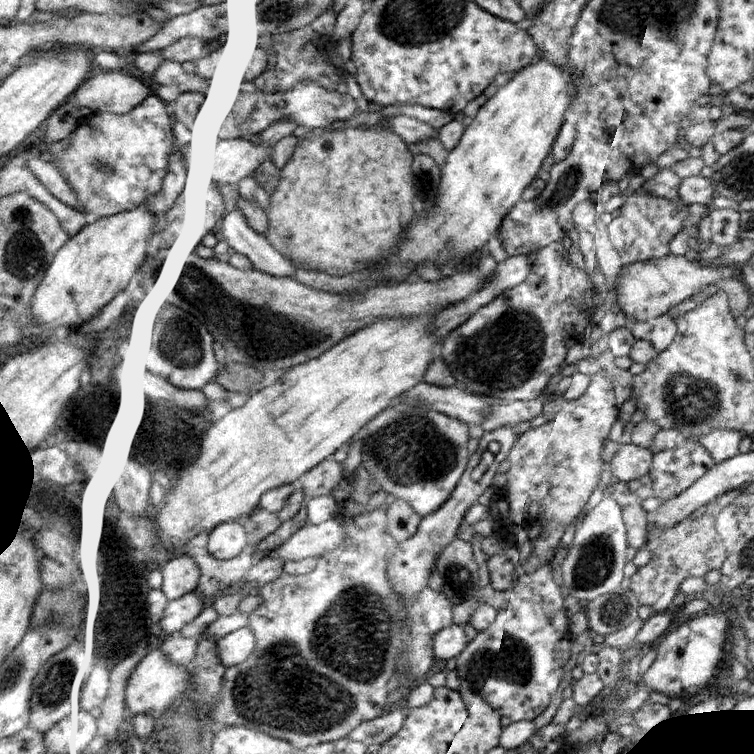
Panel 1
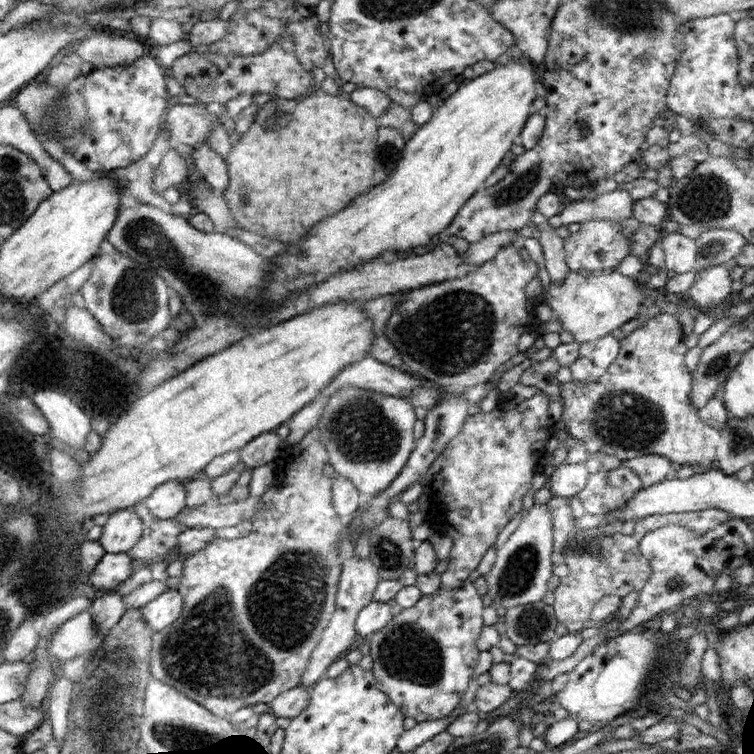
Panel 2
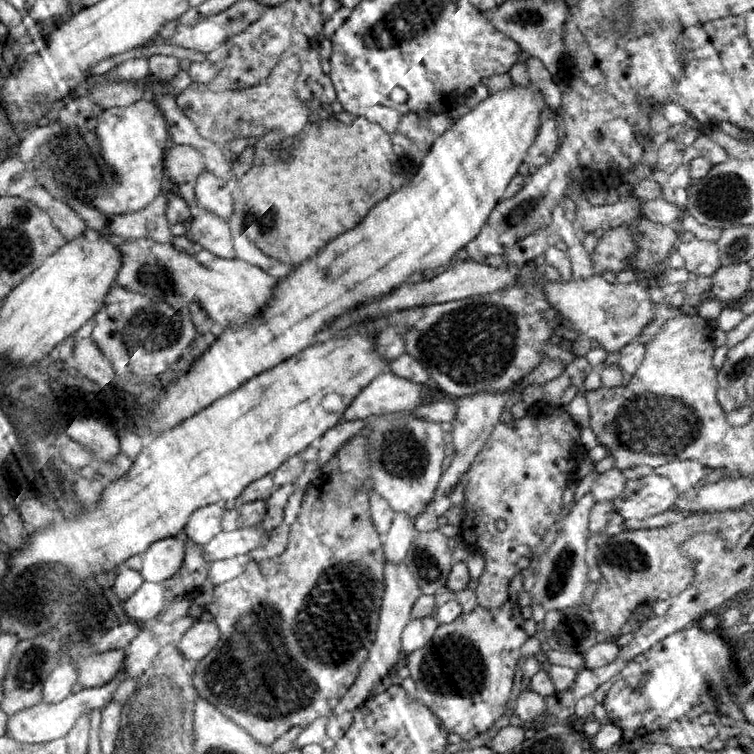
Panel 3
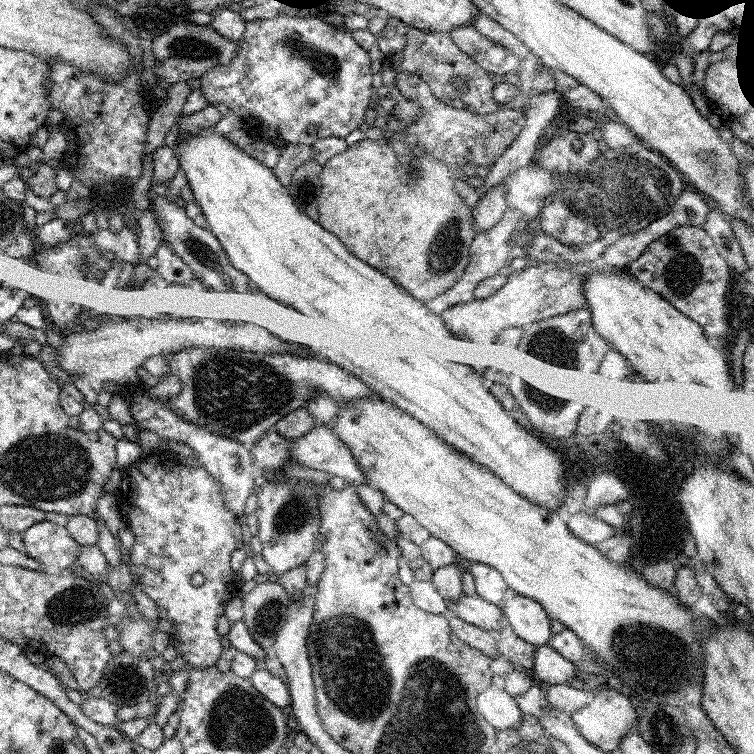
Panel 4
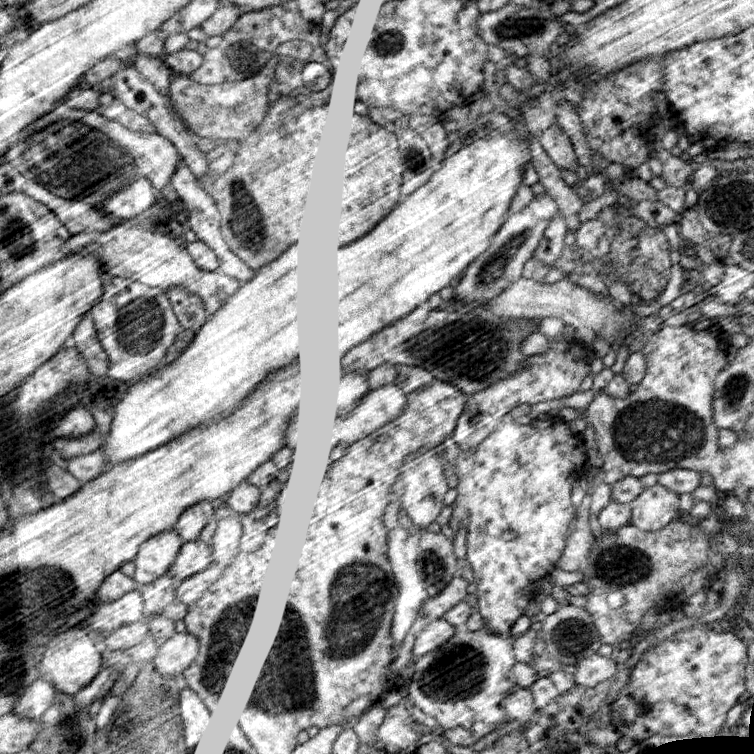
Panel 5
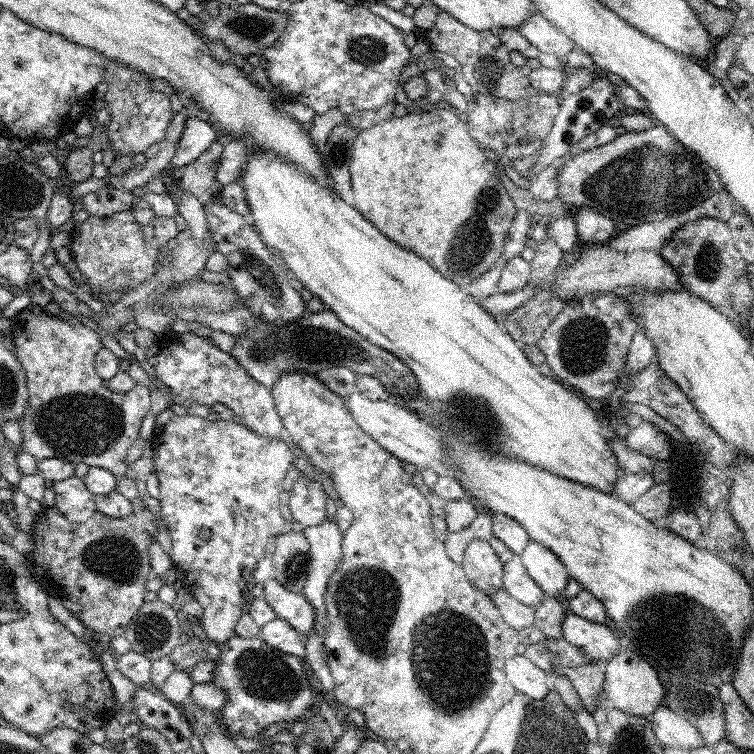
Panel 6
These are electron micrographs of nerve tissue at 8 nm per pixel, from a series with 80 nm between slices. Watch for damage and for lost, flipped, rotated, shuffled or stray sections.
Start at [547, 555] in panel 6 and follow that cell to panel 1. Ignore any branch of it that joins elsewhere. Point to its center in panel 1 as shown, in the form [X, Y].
[181, 576]

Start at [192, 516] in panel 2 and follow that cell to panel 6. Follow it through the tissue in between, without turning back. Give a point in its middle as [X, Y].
[516, 583]

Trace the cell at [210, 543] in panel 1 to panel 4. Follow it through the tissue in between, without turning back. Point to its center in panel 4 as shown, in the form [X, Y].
[488, 585]

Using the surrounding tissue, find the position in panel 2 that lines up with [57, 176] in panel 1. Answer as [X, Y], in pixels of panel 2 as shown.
[44, 127]

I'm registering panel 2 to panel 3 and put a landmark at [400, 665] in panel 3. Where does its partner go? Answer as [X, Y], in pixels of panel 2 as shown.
[359, 648]

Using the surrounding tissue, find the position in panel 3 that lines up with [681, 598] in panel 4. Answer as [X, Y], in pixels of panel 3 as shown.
[15, 533]

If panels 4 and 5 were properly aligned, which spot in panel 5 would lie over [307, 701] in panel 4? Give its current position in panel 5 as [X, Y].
[390, 652]

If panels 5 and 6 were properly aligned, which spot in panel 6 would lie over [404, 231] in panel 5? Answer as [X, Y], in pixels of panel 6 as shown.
[350, 233]

